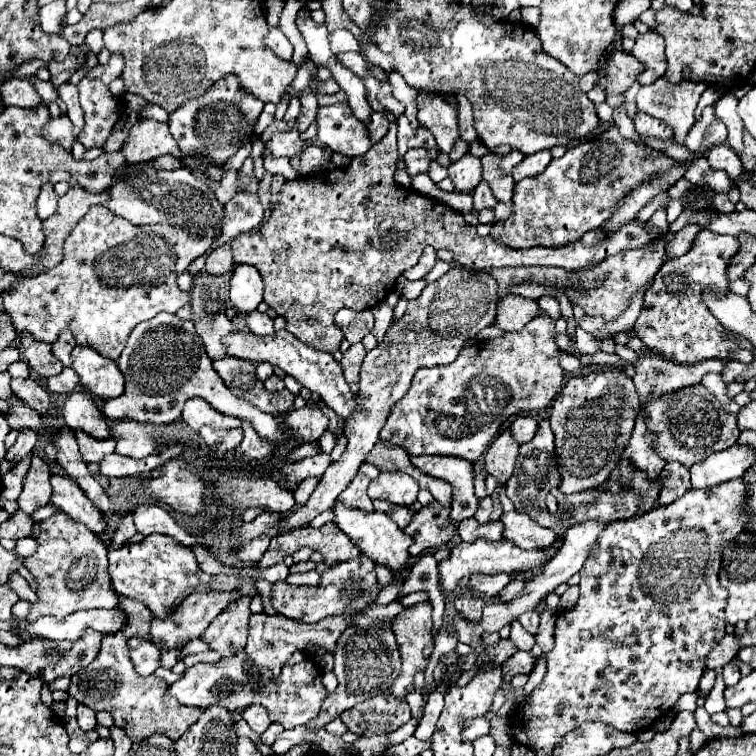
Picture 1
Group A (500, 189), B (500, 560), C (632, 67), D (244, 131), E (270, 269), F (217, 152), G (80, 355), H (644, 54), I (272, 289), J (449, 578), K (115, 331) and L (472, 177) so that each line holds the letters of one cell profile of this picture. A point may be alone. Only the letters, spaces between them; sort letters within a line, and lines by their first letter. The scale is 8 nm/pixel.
A
B J
C
D F
E I
G
H
K
L

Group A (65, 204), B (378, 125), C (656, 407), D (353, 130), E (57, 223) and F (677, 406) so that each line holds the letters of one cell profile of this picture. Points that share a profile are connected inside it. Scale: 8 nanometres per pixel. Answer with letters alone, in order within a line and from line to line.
A E
B
C F
D

